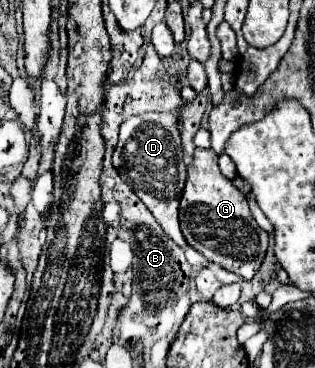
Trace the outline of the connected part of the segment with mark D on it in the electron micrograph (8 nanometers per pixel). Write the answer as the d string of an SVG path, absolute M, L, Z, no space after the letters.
M146 113L144 125L138 125L138 117L130 117L120 125L120 139L112 157L120 177L140 197L140 201L156 217L164 233L182 249L188 247L180 223L178 223L178 201L186 181L186 165L182 161L182 145L178 133L178 121L170 113Z

